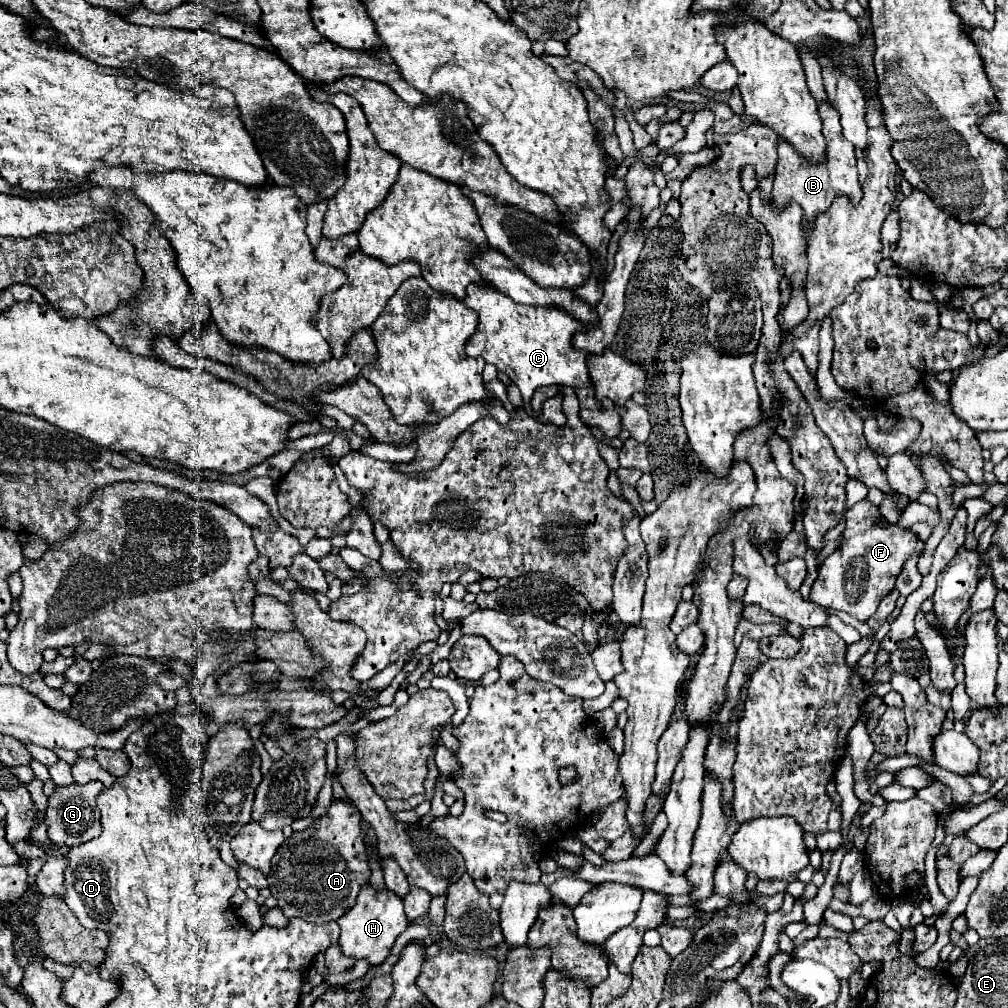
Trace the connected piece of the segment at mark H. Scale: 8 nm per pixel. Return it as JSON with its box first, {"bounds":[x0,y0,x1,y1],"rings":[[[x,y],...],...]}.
{"bounds":[337,886,409,966],"rings":[[[365,886],[355,906],[345,916],[341,916],[337,922],[341,926],[341,938],[339,938],[341,952],[355,960],[367,960],[369,966],[381,966],[391,954],[395,940],[409,926],[409,920],[403,912],[403,900],[397,898],[389,890],[377,892],[373,886]]]}

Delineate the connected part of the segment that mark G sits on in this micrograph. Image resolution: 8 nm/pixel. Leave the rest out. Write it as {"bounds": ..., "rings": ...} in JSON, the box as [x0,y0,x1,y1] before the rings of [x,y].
{"bounds":[47,782,105,848],"rings":[[[87,782],[87,784],[69,784],[69,786],[55,786],[55,792],[49,796],[47,802],[47,824],[49,824],[49,840],[59,848],[73,848],[85,844],[89,838],[95,838],[101,832],[99,822],[99,808],[97,796],[105,790],[101,782]]]}

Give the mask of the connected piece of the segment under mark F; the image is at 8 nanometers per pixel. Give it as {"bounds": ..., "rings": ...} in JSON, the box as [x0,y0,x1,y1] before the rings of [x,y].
{"bounds":[809,500,917,622],"rings":[[[861,500],[851,506],[845,518],[847,524],[843,532],[843,546],[823,560],[809,600],[823,608],[843,610],[859,622],[867,622],[877,610],[877,604],[893,590],[905,560],[915,552],[917,538],[899,524],[879,528],[879,508],[869,500]]]}

